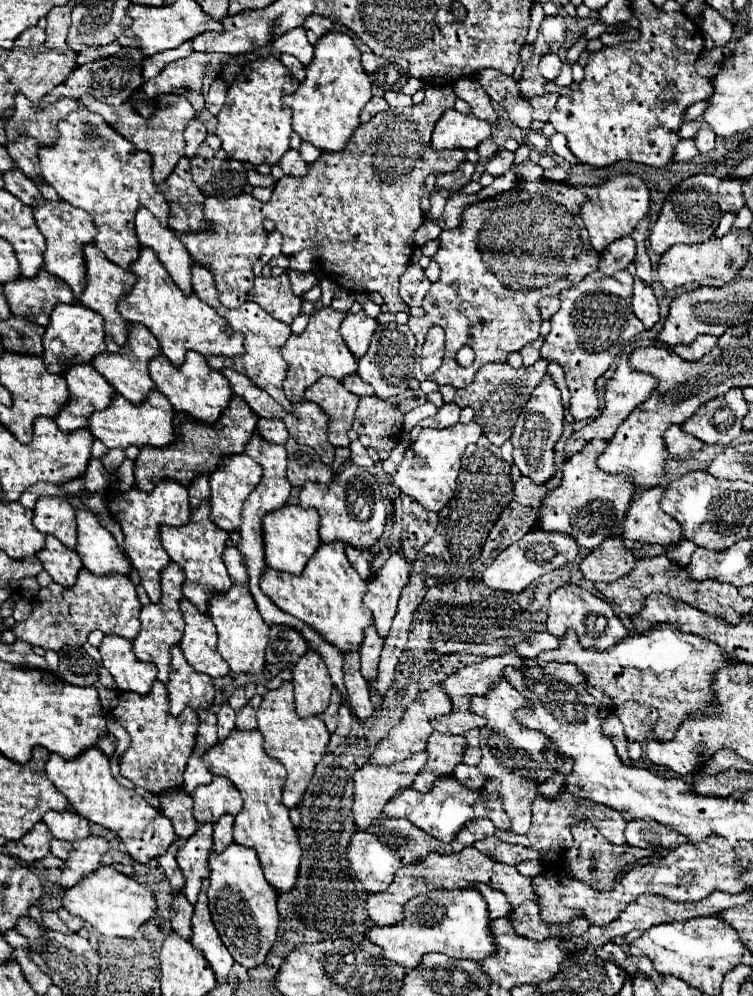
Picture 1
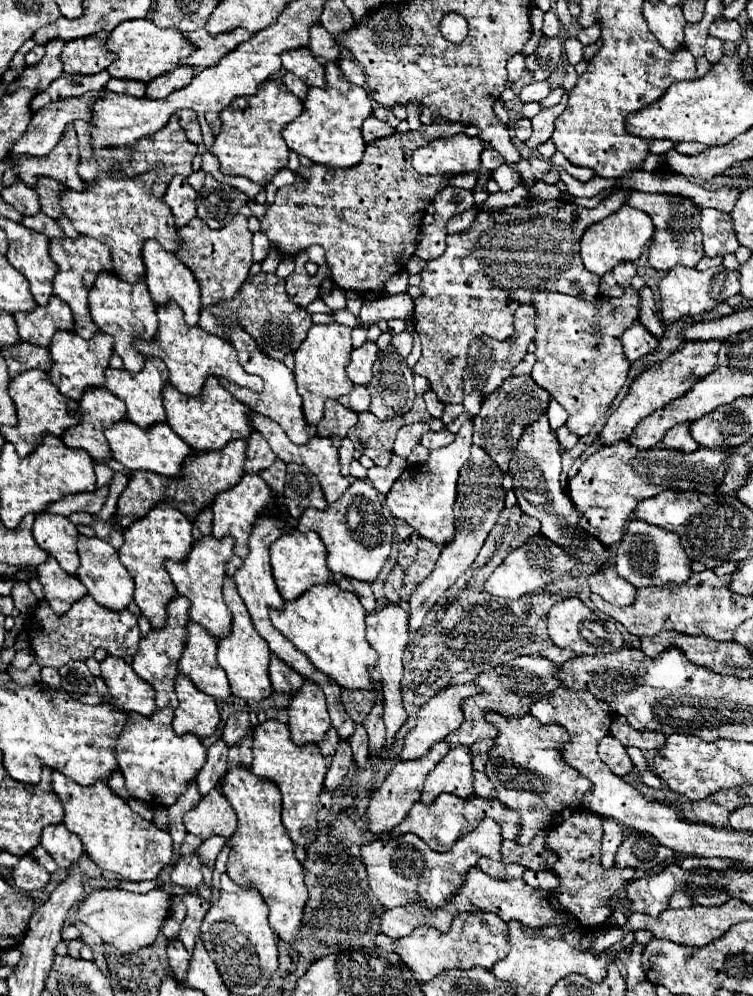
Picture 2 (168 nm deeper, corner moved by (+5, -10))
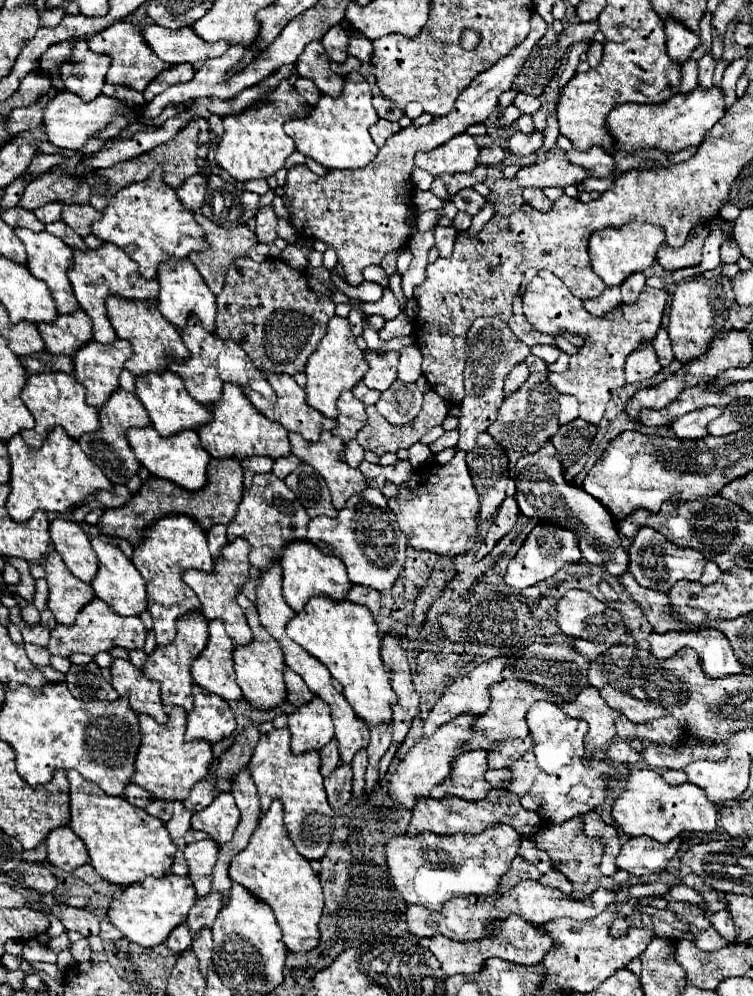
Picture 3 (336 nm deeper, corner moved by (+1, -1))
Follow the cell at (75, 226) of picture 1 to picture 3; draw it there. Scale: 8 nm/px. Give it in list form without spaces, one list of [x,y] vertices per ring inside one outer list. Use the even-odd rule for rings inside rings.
[[[103,242],[95,250],[73,248],[73,256],[75,256],[75,262],[67,270],[67,278],[73,286],[77,302],[93,322],[93,338],[101,344],[111,344],[117,338],[117,334],[115,334],[115,330],[113,330],[113,326],[111,326],[111,322],[105,314],[107,296],[119,294],[123,298],[133,298],[133,300],[157,300],[157,292],[159,292],[157,282],[155,280],[145,280],[139,274],[137,264],[119,246],[113,246],[111,242]]]

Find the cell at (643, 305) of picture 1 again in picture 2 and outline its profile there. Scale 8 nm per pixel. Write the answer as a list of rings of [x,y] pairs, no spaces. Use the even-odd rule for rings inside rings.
[[[633,323],[633,327],[623,335],[623,353],[627,363],[633,365],[637,359],[653,351],[657,351],[657,339],[641,323]]]

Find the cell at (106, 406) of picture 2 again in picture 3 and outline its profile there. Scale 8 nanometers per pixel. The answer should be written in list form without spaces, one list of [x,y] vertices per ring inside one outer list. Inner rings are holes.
[[[117,388],[111,394],[111,398],[107,398],[107,402],[99,408],[99,424],[101,424],[101,428],[95,434],[83,434],[77,442],[79,442],[81,450],[103,470],[103,474],[113,484],[125,484],[125,480],[131,478],[139,468],[139,462],[135,458],[133,450],[129,448],[129,442],[125,440],[125,430],[131,426],[149,426],[151,424],[149,416],[133,392],[125,392],[125,390]]]

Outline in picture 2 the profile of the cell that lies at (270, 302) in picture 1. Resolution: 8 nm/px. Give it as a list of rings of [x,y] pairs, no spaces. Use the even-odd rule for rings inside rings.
[[[275,273],[249,275],[231,301],[223,301],[219,305],[205,305],[201,309],[199,327],[211,335],[217,335],[229,341],[225,323],[233,323],[233,321],[243,325],[243,329],[255,339],[257,349],[261,353],[277,361],[283,361],[287,353],[295,353],[299,345],[305,341],[309,327],[313,325],[311,313],[307,313],[307,309],[291,301],[291,297],[285,291],[285,281],[279,279]]]

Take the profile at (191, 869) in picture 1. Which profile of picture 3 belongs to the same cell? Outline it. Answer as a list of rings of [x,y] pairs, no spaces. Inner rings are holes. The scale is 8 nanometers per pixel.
[[[201,930],[201,934],[197,934],[197,938],[193,938],[193,942],[191,942],[191,950],[195,952],[195,956],[199,960],[199,968],[205,974],[211,964],[211,950],[213,950],[211,930]]]

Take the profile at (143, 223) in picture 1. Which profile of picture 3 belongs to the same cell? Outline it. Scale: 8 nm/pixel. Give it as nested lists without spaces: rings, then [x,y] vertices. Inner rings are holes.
[[[169,258],[163,260],[161,266],[157,268],[157,282],[159,282],[159,312],[177,328],[185,326],[185,320],[189,314],[195,314],[201,322],[201,326],[207,332],[215,332],[215,314],[217,314],[217,306],[215,306],[215,296],[211,294],[211,290],[205,286],[199,270],[191,264],[189,258]]]

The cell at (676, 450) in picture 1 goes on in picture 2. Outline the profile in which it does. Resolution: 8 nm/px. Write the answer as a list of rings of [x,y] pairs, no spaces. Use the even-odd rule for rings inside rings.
[[[681,423],[673,429],[669,429],[665,433],[665,439],[663,439],[663,445],[669,447],[669,449],[677,449],[677,451],[695,451],[699,447],[699,443],[691,437],[691,431],[689,431],[689,423]]]

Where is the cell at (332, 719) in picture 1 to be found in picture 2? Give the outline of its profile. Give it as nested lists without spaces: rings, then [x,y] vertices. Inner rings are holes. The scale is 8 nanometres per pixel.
[[[333,727],[327,731],[327,735],[325,735],[325,739],[319,743],[319,749],[321,749],[321,755],[325,757],[325,761],[327,761],[327,767],[331,765],[331,757],[335,755],[335,751],[337,751],[337,745],[339,745],[339,739],[337,739],[337,733],[333,731]]]

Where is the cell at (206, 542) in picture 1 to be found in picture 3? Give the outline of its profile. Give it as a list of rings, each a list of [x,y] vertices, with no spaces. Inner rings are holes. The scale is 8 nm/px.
[[[235,538],[233,542],[227,542],[221,550],[221,554],[215,558],[215,570],[211,572],[203,572],[203,570],[185,570],[183,574],[183,582],[197,594],[199,602],[201,602],[201,612],[207,620],[213,620],[213,618],[219,618],[225,622],[225,630],[227,634],[237,642],[237,644],[249,644],[249,640],[253,638],[251,636],[251,630],[247,626],[247,620],[243,616],[243,610],[239,608],[235,596],[241,588],[241,584],[247,580],[247,574],[249,574],[249,560],[247,560],[247,554],[249,554],[251,546],[249,542],[245,542],[243,538]]]

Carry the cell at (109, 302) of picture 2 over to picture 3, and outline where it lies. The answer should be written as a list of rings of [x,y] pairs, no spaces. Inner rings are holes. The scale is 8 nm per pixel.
[[[107,298],[107,314],[109,320],[117,332],[119,338],[125,338],[133,346],[133,356],[125,362],[125,368],[131,370],[135,376],[143,376],[147,372],[161,372],[167,366],[167,354],[175,358],[187,358],[189,350],[185,348],[179,332],[171,322],[163,318],[163,314],[157,310],[155,302],[133,302],[127,298]]]

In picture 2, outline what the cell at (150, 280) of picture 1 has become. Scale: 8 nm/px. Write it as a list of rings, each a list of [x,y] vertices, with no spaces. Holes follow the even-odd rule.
[[[167,303],[165,307],[157,307],[157,317],[159,317],[159,331],[157,331],[157,339],[153,343],[145,343],[145,341],[137,341],[137,351],[141,351],[141,355],[145,357],[159,357],[163,359],[163,363],[169,369],[169,379],[171,385],[189,397],[199,397],[203,391],[203,383],[207,377],[223,377],[239,387],[247,387],[255,393],[263,391],[263,381],[261,377],[253,377],[249,373],[245,373],[245,369],[239,363],[237,351],[235,347],[217,337],[217,335],[209,335],[205,331],[197,327],[189,327],[183,321],[183,311],[179,309],[179,305],[175,303]]]

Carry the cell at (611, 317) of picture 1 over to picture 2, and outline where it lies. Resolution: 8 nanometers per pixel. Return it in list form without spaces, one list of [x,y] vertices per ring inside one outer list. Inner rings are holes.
[[[633,287],[625,289],[625,295],[619,299],[603,301],[597,297],[591,303],[545,289],[533,291],[531,295],[531,305],[537,313],[537,335],[533,337],[533,343],[537,345],[537,363],[531,377],[565,407],[569,413],[567,427],[581,437],[585,437],[597,419],[607,413],[625,385],[629,365],[623,359],[621,337],[625,329],[639,319],[639,301],[641,297]]]

